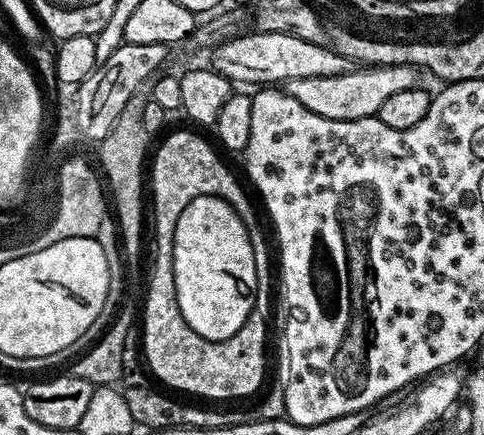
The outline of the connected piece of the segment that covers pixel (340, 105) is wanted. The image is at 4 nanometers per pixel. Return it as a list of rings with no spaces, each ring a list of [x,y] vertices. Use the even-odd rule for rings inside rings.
[[[374,66],[371,68],[354,68],[338,76],[306,76],[306,80],[290,80],[286,83],[286,92],[330,120],[358,120],[379,115],[382,104],[394,92],[406,92],[406,88],[418,85],[417,67],[415,66]]]

